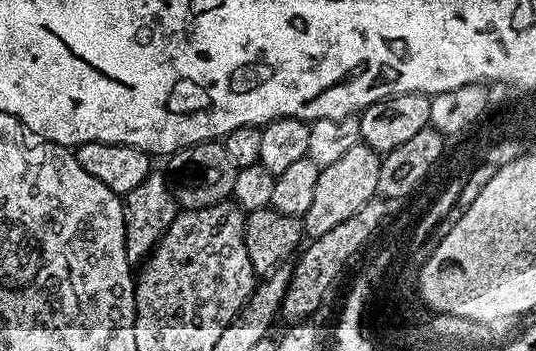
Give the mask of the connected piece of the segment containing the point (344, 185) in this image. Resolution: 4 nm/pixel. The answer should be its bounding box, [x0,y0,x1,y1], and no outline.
[303,142,382,240]

